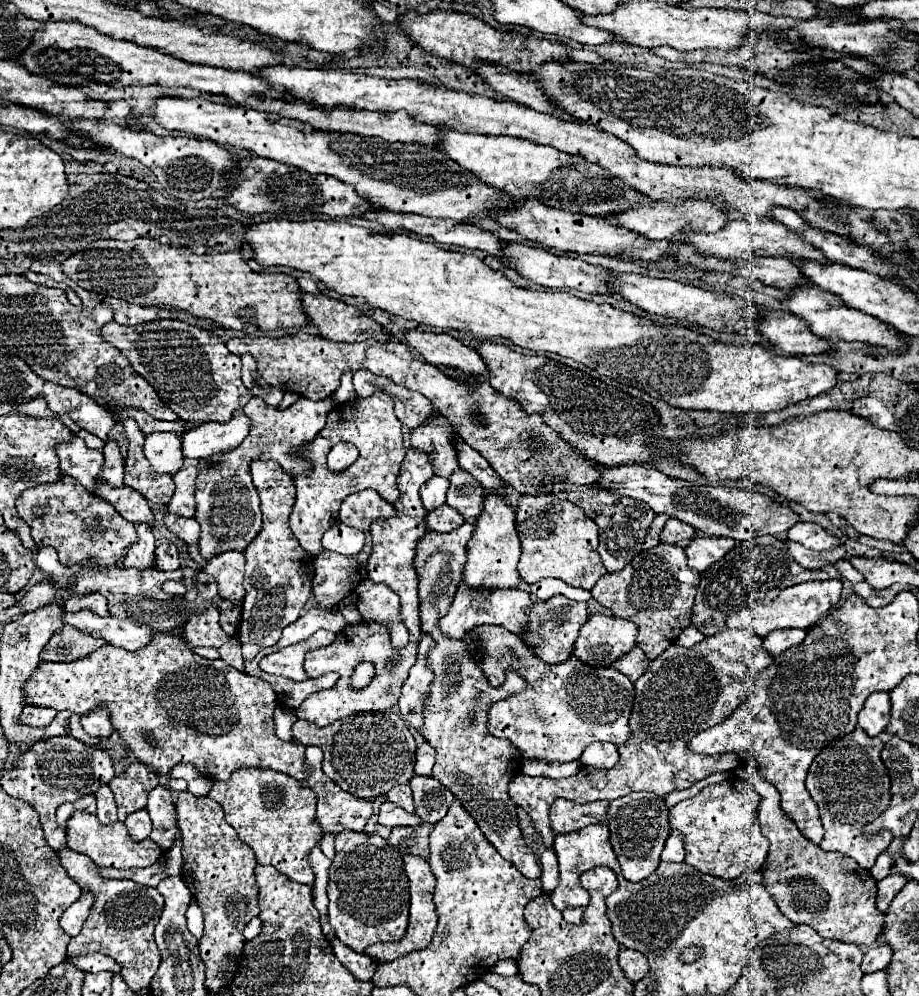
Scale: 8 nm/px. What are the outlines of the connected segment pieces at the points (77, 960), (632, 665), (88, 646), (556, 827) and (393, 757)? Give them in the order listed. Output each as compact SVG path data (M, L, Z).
M102 954L74 956L74 958L68 958L68 962L72 962L76 968L80 968L84 972L100 972L100 970L110 970L114 974L120 972L120 966L116 962L112 962L108 956L102 956Z
M636 646L632 652L628 652L624 658L620 658L620 662L614 662L614 668L622 674L626 674L632 682L636 682L648 668L650 660L648 656L640 650L640 646Z
M64 624L44 646L44 650L40 652L40 660L74 662L74 660L90 656L92 652L96 652L102 646L104 646L104 642L100 642L100 638L92 638L92 636L76 630L74 626Z
M558 798L550 808L554 834L568 834L590 824L606 824L610 802L590 802L588 806Z
M360 712L340 718L324 728L298 720L292 734L302 744L320 746L324 752L322 770L342 790L358 798L378 798L388 794L396 784L408 784L414 776L416 744L406 722L396 712Z

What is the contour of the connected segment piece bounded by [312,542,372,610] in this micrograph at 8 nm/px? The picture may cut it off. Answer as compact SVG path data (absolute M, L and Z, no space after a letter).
M366 542L364 548L354 556L344 556L336 552L322 552L314 562L314 580L312 580L312 592L320 604L320 608L334 608L342 598L346 598L350 592L356 590L356 584L360 584L366 578L366 562L368 554L372 550L372 542Z

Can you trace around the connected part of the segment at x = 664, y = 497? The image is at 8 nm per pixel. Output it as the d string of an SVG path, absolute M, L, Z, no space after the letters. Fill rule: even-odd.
M626 464L626 466L596 466L600 478L594 488L608 490L612 494L630 496L646 502L656 514L668 514L672 518L684 520L686 524L702 530L706 536L728 536L732 540L752 540L764 534L782 536L788 532L800 518L784 504L772 504L770 498L738 490L738 488L720 488L720 486L700 486L688 480L668 478L662 472L648 468L644 464Z

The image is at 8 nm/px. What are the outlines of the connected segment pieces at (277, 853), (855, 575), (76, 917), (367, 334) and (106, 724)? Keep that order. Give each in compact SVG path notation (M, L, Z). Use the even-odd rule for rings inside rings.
M244 768L234 770L226 782L214 782L208 798L222 806L226 822L254 850L258 864L270 864L290 880L314 888L308 854L320 842L322 828L316 822L316 794L308 786L300 786L296 778L284 772Z
M840 560L840 562L836 562L836 568L842 572L842 578L846 578L846 580L852 582L852 584L858 584L858 582L864 580L864 576L860 576L860 572L856 572L854 566L852 566L848 560Z
M84 892L80 896L80 900L76 904L72 904L70 908L66 908L66 912L62 914L60 926L68 936L76 936L84 924L84 920L88 918L88 910L92 904L92 896L88 892Z
M302 294L302 304L310 322L328 340L364 342L374 338L378 342L388 342L388 334L382 330L382 326L356 306L348 306L324 294Z
M96 708L92 712L86 712L80 716L82 718L82 728L90 734L90 736L102 736L108 738L114 728L110 722L110 712L106 708Z

